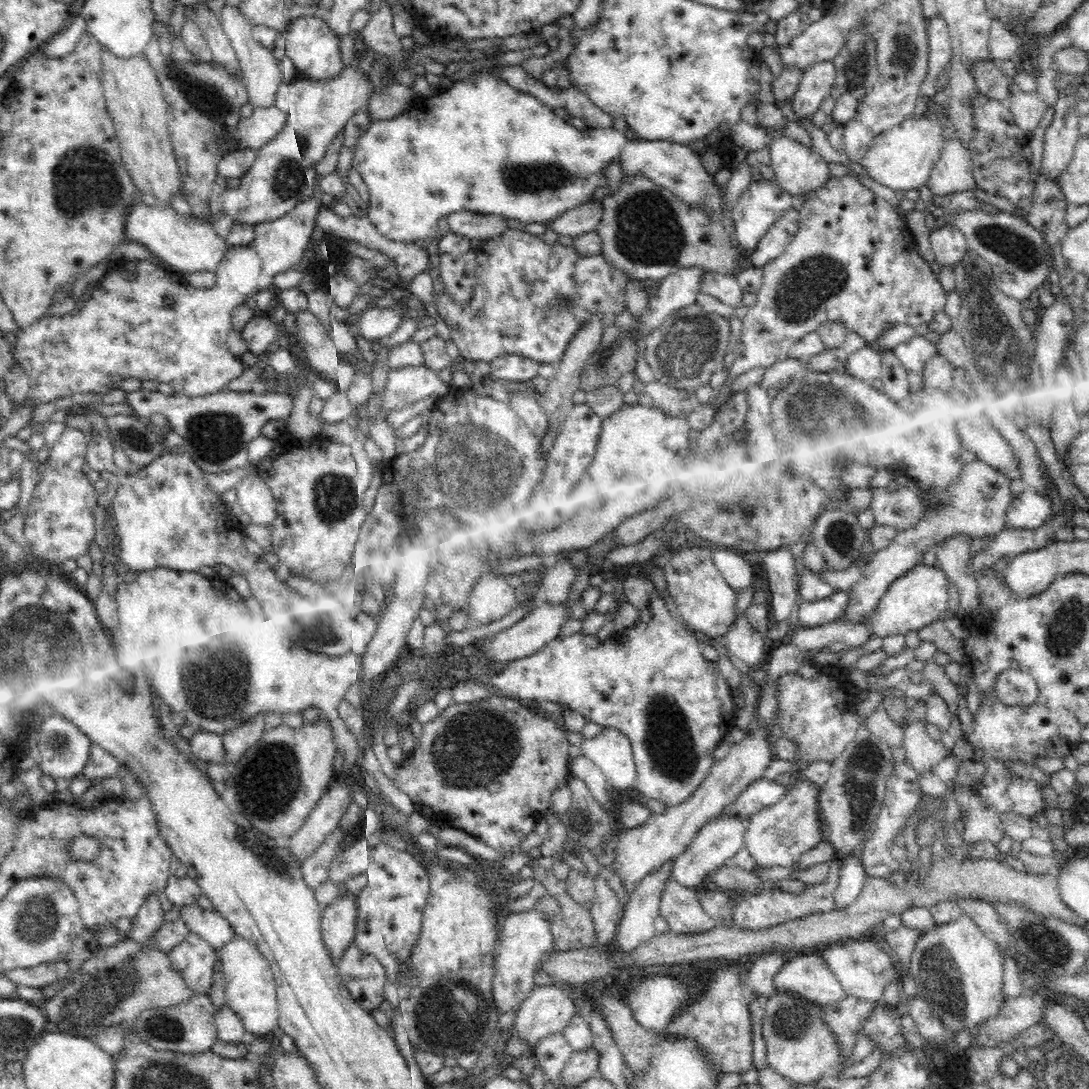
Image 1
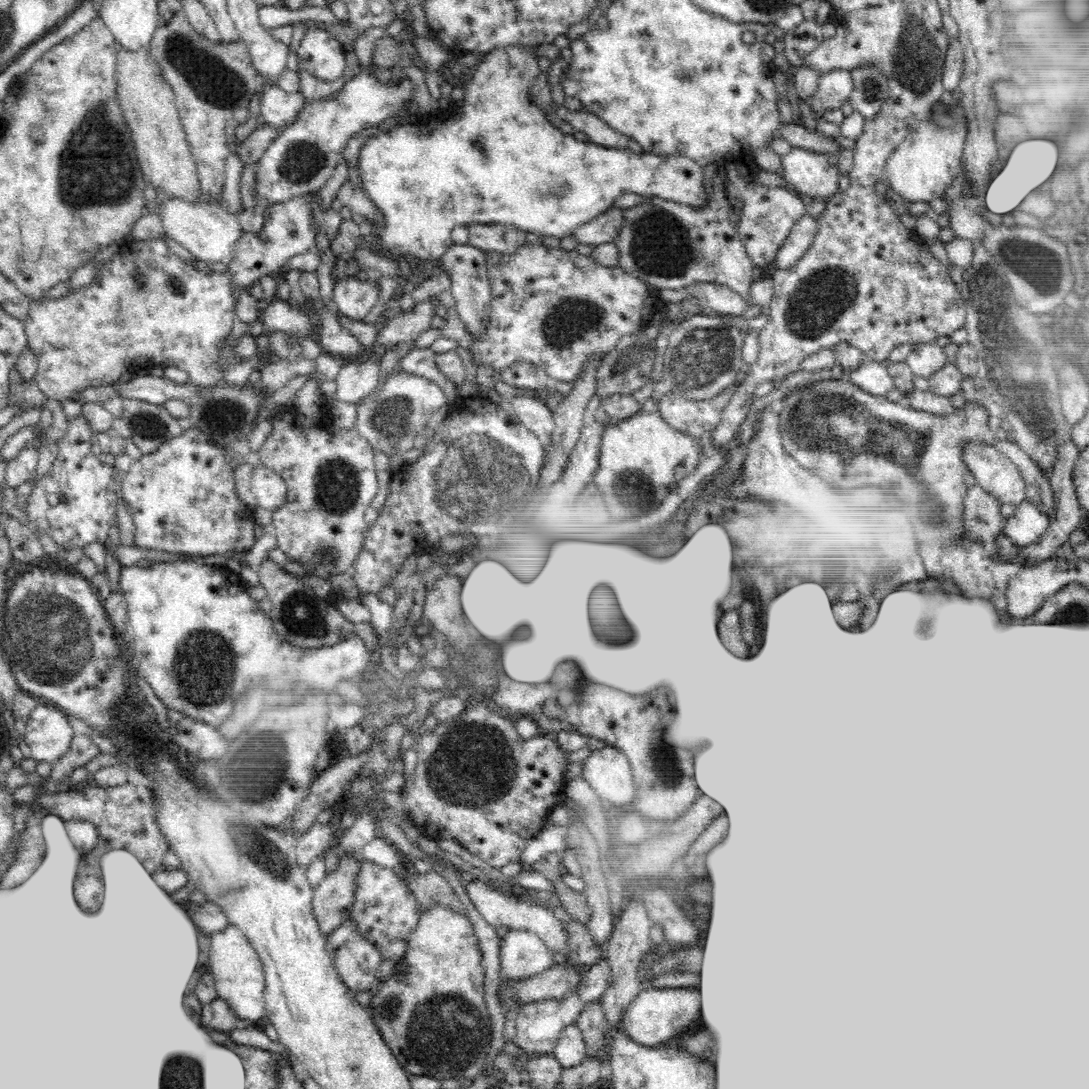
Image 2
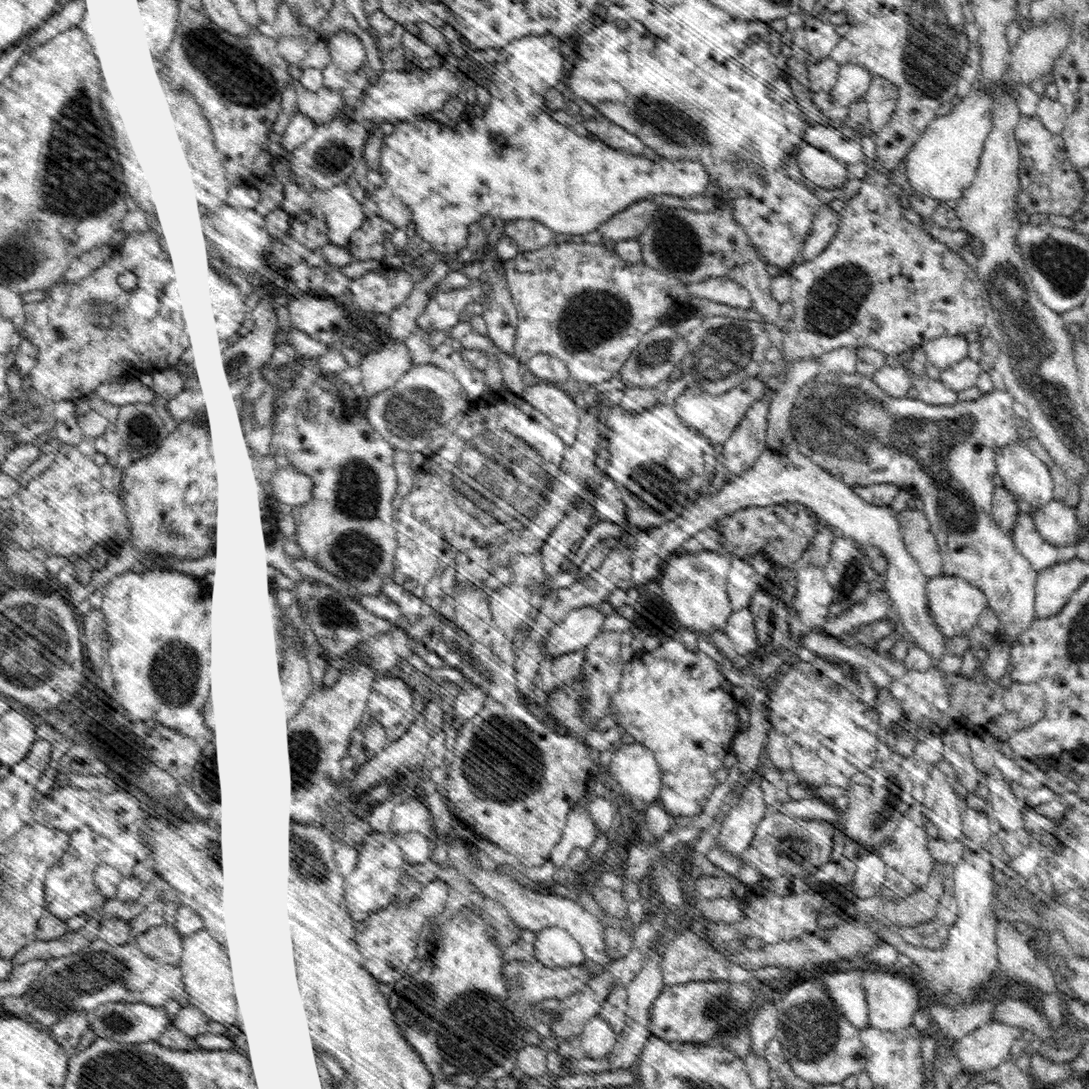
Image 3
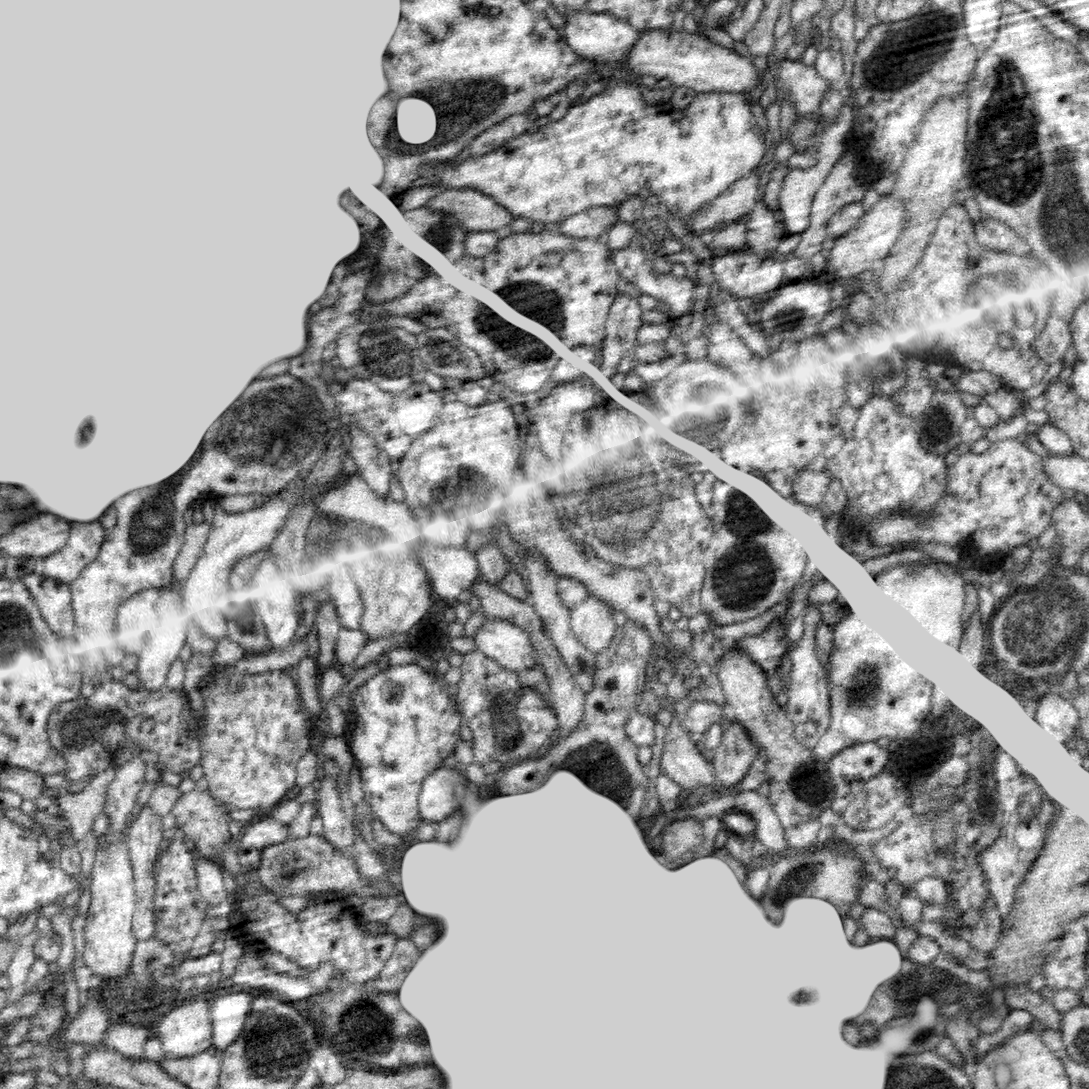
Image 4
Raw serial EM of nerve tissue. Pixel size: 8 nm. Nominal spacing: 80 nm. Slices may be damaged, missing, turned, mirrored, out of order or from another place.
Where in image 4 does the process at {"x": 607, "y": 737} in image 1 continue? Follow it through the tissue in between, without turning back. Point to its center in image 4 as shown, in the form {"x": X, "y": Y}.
{"x": 443, "y": 792}

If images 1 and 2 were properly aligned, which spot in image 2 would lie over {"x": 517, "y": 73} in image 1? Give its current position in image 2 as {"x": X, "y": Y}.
{"x": 528, "y": 85}

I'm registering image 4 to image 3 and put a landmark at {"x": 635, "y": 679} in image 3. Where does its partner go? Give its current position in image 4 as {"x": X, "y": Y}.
{"x": 450, "y": 701}

